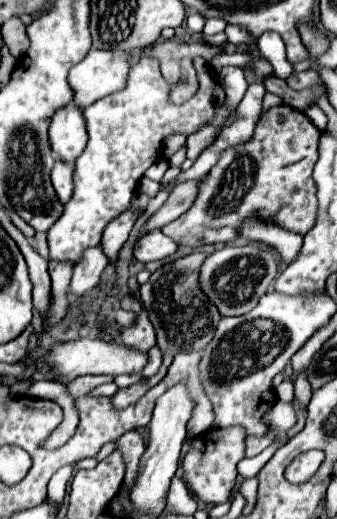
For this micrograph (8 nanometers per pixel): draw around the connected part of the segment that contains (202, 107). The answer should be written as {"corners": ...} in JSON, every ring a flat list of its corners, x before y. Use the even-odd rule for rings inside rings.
{"corners":[[143,56,133,66,125,90,109,94,83,110,89,142,75,162,73,196,65,204,57,224,53,224,47,232,51,250,49,258,77,262,87,246,97,246,105,224,129,206,145,170,161,158,161,144,165,136,171,132,183,132,189,136,199,126,209,124,215,112,211,94,217,80,203,58,193,62,199,76,199,92,181,106,169,102,169,86,161,76,159,62]]}

